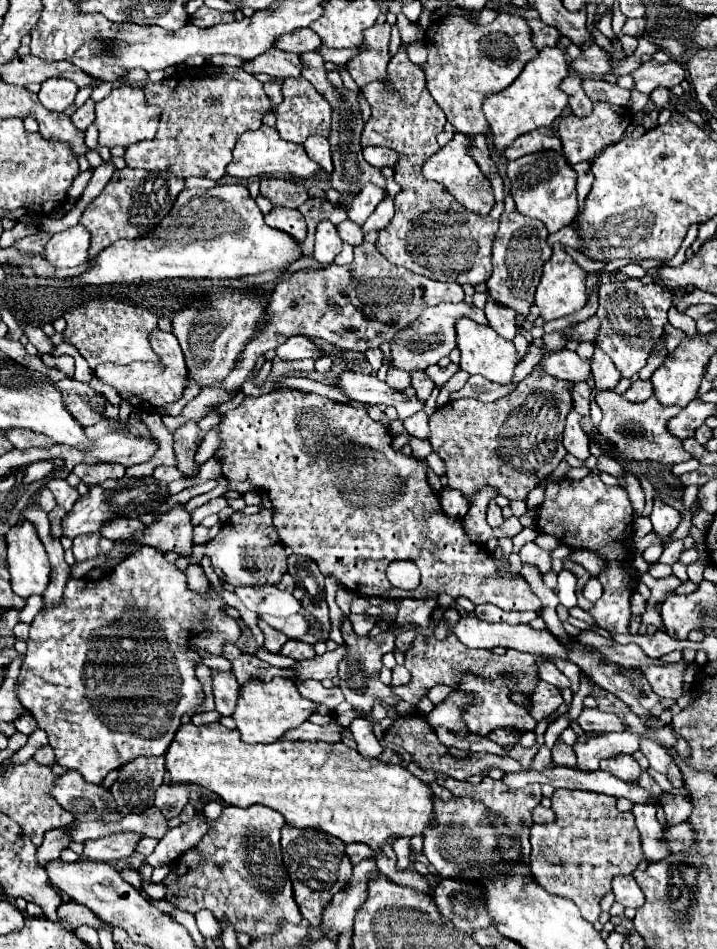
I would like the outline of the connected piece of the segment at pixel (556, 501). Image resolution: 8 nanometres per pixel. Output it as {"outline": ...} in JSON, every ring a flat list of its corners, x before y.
{"outline":[[587,475,583,479,543,479,545,499,537,509,535,529,545,535,557,537,571,551,591,551,605,561,605,569,597,575,603,585,603,597,595,603,583,599,581,591,591,579,591,573,571,561,563,559,563,567,577,577,577,607,587,611,595,625,607,633,627,633,629,629,629,599,637,587,637,575,631,567,633,559,633,507,623,487,605,485,599,475]]}

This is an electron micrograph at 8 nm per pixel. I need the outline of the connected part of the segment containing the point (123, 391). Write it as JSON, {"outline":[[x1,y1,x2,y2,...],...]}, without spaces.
{"outline":[[157,329,151,337,151,345,155,345,157,355,161,363,129,363,129,365,115,365,115,363,103,363,95,369,95,377,101,383,113,385,123,401,135,407,135,411,159,411,167,403,177,401,183,397,183,389,189,381,187,365,183,359,183,351,175,339,173,333]]}

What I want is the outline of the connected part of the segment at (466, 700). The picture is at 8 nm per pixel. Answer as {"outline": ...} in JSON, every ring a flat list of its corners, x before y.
{"outline":[[451,691,447,699,433,707,433,711,427,715,427,721,431,725,445,725,457,737,469,737,471,733,463,723,463,711,467,711,473,701,475,699,471,699,471,695,459,695,457,691]]}

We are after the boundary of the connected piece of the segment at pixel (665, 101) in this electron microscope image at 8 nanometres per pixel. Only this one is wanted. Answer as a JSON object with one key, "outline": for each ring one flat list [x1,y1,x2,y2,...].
{"outline":[[655,89,651,93,651,101,657,109,663,109,663,107,669,107,671,105,671,97,669,97,669,89]]}

